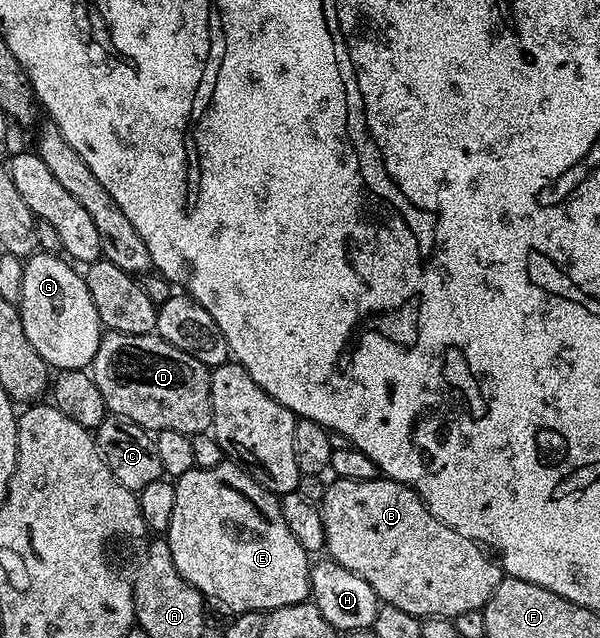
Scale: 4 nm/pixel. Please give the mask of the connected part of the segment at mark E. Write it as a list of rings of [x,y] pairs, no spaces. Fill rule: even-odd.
[[[232,461],[220,463],[211,469],[192,467],[187,473],[176,476],[173,488],[175,489],[175,510],[171,513],[171,525],[167,532],[167,542],[171,549],[171,561],[175,561],[175,569],[179,569],[182,577],[206,600],[212,601],[212,599],[214,599],[215,602],[222,603],[222,605],[229,610],[229,613],[240,613],[243,611],[263,611],[268,613],[279,609],[283,605],[303,603],[310,598],[310,552],[305,551],[303,545],[299,545],[299,541],[295,541],[295,533],[291,533],[291,529],[287,529],[287,521],[283,521],[280,498],[274,495],[273,492],[263,489],[263,485],[256,483],[253,478],[245,472],[244,467]]]

